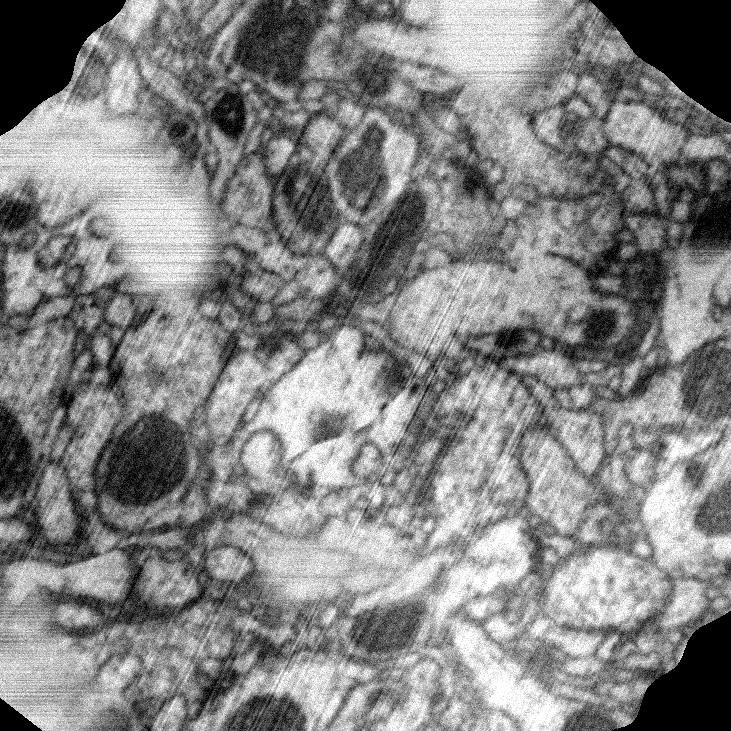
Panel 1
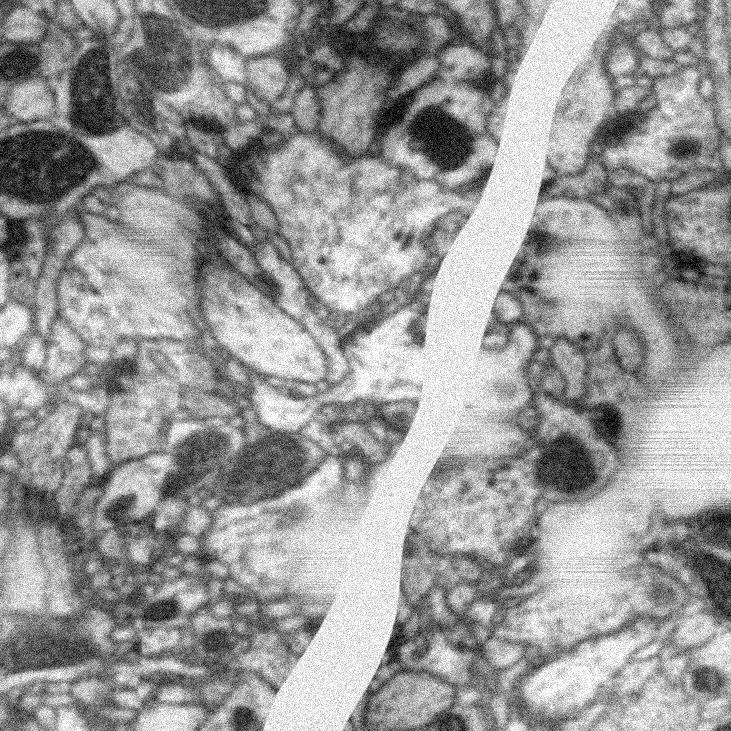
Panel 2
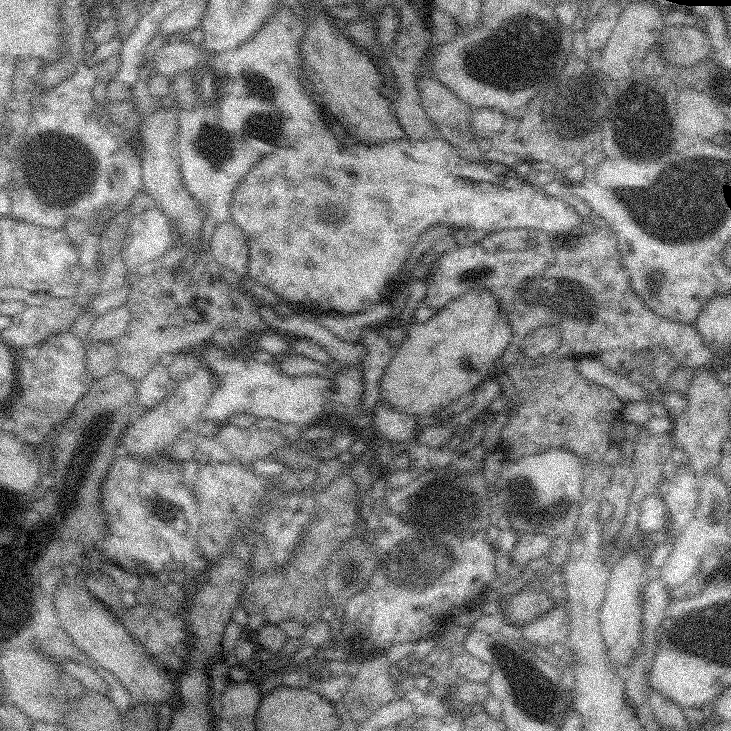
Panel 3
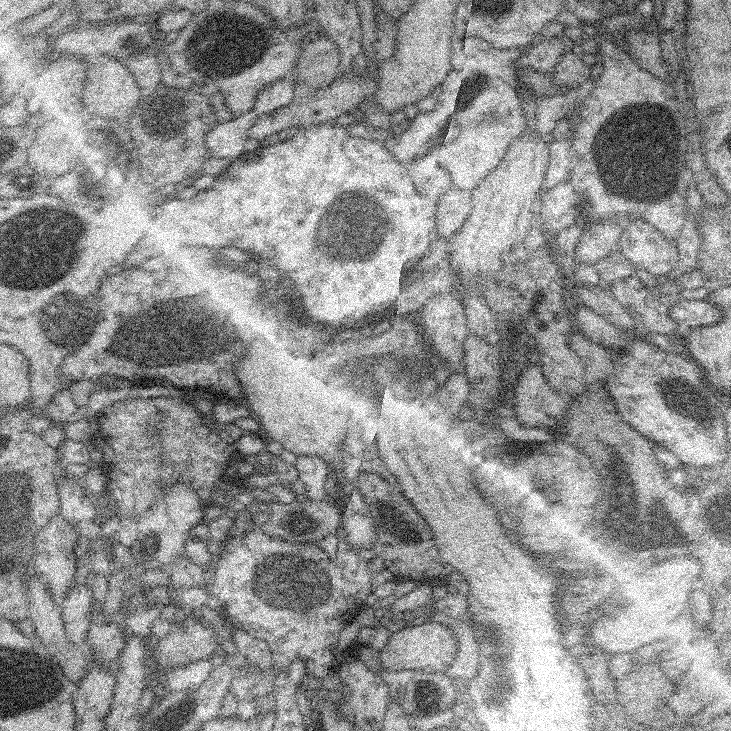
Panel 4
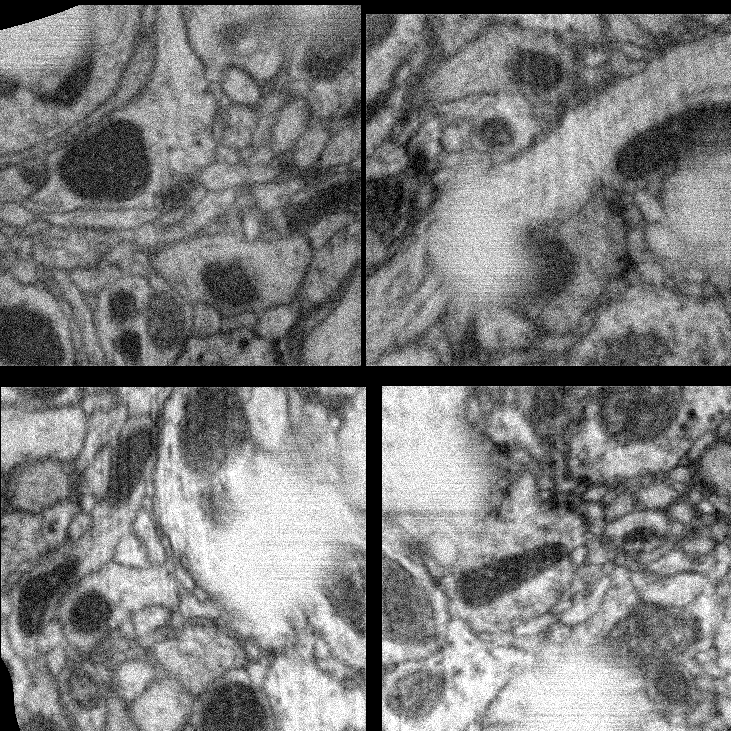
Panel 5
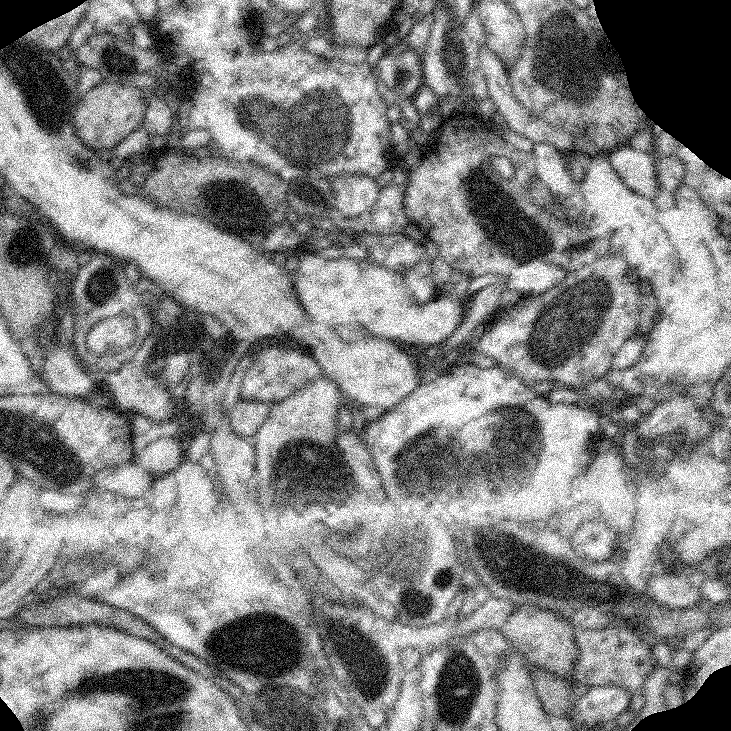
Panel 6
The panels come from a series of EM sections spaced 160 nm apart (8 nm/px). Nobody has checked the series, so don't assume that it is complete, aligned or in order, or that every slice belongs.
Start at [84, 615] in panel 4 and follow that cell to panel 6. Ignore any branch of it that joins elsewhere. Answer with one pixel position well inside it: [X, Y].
[516, 119]

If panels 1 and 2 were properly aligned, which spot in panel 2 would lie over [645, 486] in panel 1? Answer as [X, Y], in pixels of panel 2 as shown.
[269, 64]

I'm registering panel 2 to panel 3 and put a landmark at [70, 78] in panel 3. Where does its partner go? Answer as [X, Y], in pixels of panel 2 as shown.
[670, 79]

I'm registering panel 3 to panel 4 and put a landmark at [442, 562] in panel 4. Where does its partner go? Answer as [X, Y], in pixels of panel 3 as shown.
[260, 606]

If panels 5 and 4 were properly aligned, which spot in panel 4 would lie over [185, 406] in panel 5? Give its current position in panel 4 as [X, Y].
[382, 202]

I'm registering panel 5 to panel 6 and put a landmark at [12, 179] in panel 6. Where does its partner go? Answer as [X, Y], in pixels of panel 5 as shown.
[634, 81]

